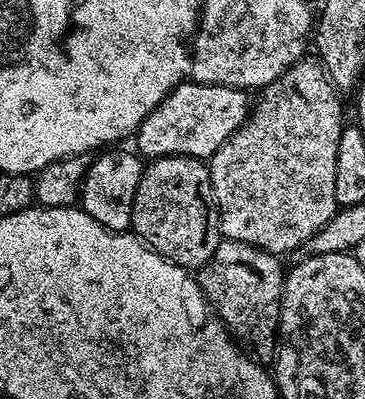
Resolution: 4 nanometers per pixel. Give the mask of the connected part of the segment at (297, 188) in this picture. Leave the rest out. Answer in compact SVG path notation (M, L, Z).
M308 60L296 61L280 77L259 90L257 97L260 98L257 101L255 98L244 124L239 129L235 129L230 135L230 139L226 143L222 143L222 147L218 147L218 151L212 154L207 162L208 174L212 180L212 199L220 218L220 231L229 241L241 241L247 245L265 249L267 253L287 255L291 249L306 243L306 239L310 239L319 232L335 216L338 210L336 196L334 195L334 167L338 163L338 139L340 138L340 132L344 130L346 118L344 118L344 109L340 106L341 94L336 86L332 84L332 80L328 78L328 72L326 72L319 60Z

